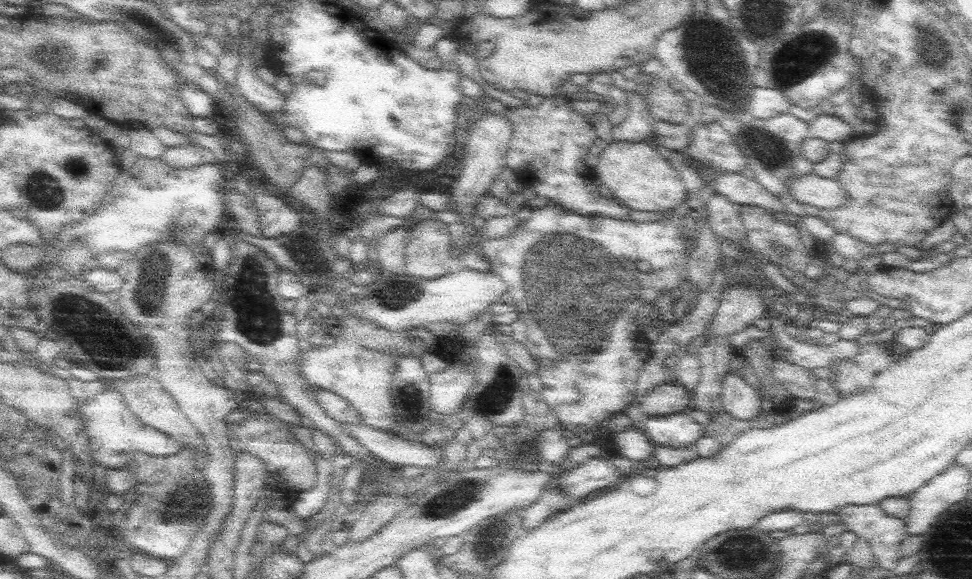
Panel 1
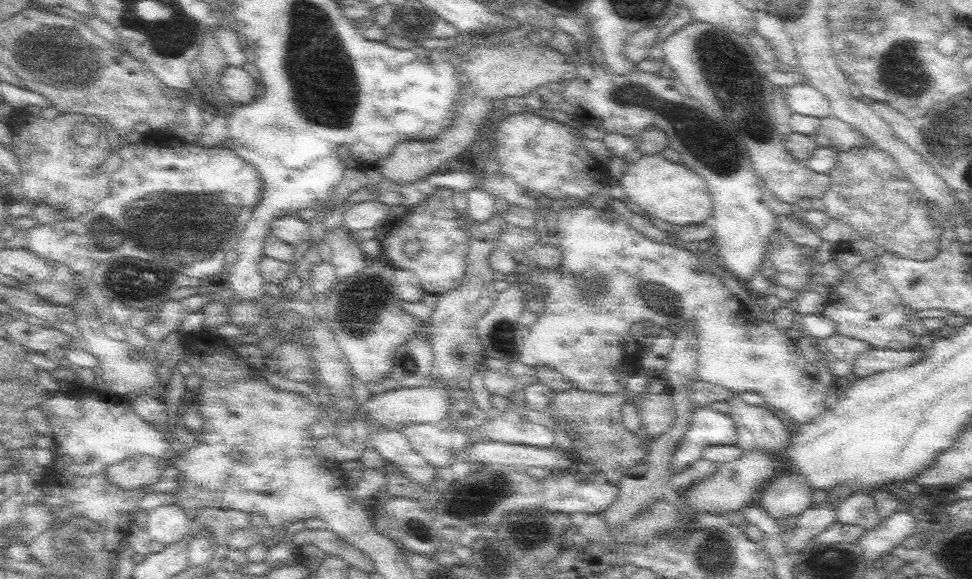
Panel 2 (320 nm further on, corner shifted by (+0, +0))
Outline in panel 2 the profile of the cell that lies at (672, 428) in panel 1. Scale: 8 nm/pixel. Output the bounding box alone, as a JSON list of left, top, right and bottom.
[670,407,737,477]

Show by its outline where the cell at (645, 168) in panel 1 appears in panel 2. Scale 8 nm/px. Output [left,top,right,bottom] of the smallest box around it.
[619,153,713,228]

